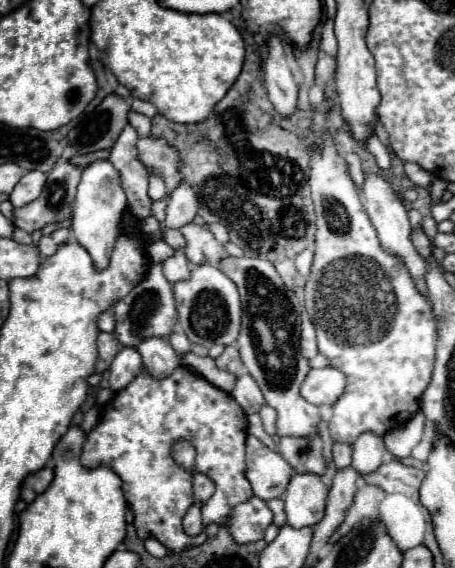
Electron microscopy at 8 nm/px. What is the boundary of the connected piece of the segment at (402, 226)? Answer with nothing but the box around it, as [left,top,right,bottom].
[360,173,428,295]

